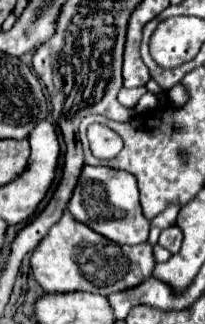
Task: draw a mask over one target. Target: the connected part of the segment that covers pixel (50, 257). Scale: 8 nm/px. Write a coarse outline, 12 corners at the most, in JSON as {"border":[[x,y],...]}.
{"border":[[64,210],[32,252],[44,292],[108,296],[150,276],[118,246]]}

